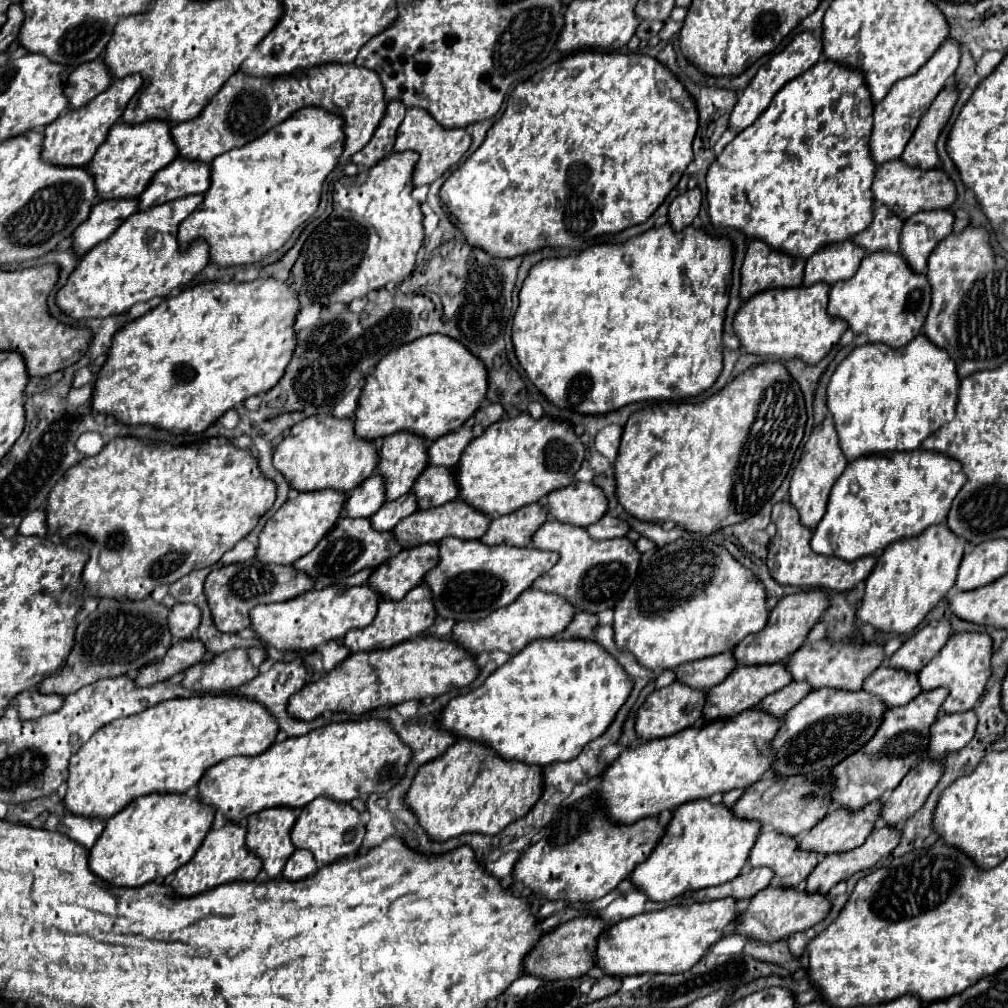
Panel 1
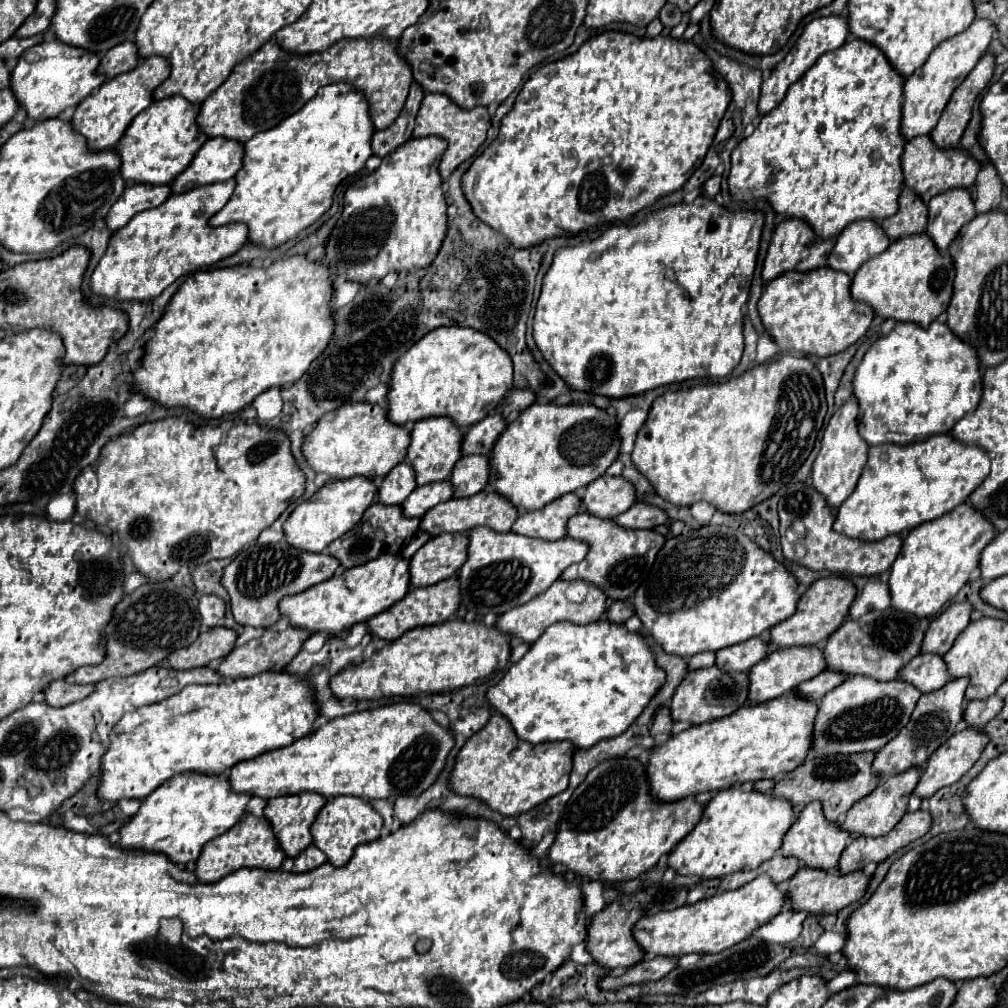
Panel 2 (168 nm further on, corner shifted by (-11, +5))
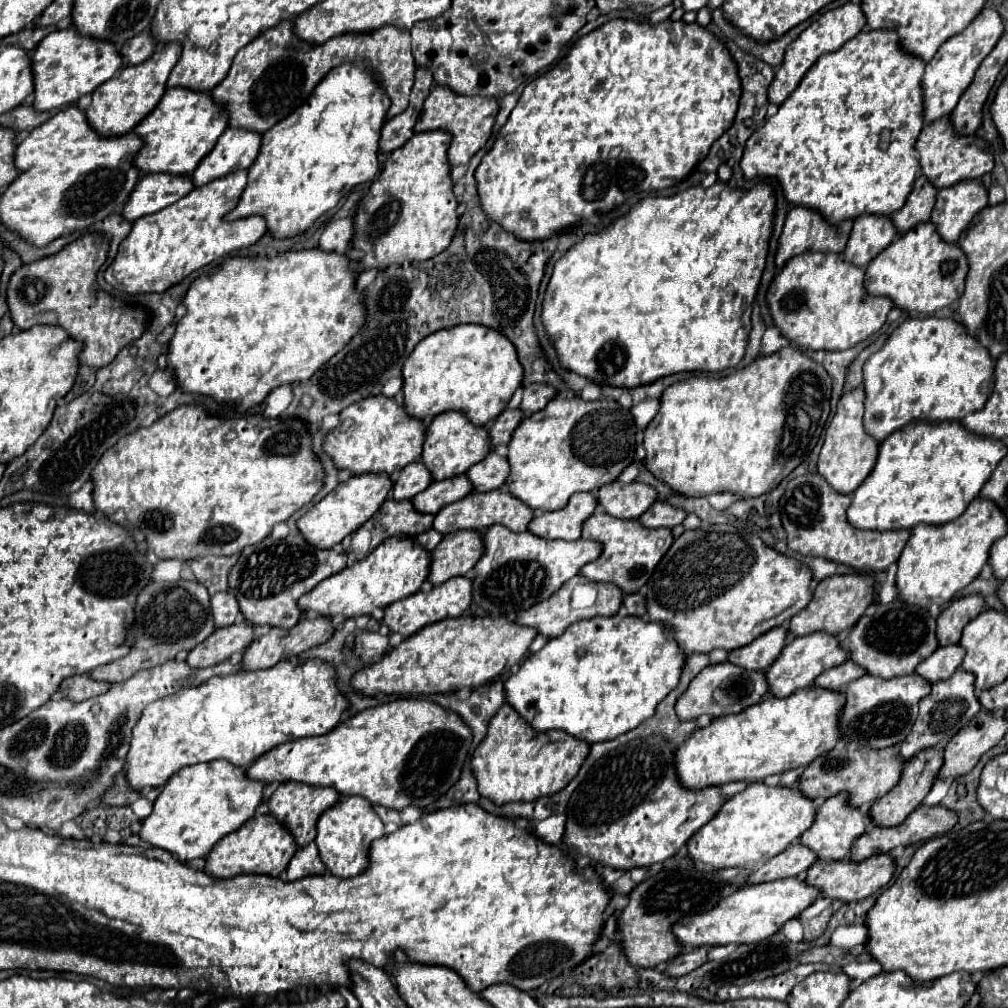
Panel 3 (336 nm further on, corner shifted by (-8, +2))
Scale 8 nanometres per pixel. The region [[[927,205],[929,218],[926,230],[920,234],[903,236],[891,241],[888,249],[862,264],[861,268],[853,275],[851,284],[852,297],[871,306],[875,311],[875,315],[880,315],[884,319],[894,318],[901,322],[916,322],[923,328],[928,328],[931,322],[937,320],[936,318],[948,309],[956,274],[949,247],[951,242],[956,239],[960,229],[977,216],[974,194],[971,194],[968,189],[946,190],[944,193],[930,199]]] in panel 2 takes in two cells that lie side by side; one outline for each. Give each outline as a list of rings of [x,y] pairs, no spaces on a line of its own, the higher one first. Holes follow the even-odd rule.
[[[968,189],[946,190],[944,193],[930,199],[927,205],[929,208],[929,218],[925,230],[926,234],[929,236],[929,239],[934,241],[938,251],[943,254],[949,253],[950,244],[956,239],[960,229],[977,216],[974,194],[971,194]]]
[[[924,231],[891,241],[888,249],[862,264],[853,275],[851,294],[856,300],[871,306],[875,315],[880,315],[884,319],[894,318],[901,322],[916,322],[923,328],[928,328],[931,322],[947,311],[953,294],[955,274],[956,268],[951,254],[938,251],[934,241],[929,239]]]

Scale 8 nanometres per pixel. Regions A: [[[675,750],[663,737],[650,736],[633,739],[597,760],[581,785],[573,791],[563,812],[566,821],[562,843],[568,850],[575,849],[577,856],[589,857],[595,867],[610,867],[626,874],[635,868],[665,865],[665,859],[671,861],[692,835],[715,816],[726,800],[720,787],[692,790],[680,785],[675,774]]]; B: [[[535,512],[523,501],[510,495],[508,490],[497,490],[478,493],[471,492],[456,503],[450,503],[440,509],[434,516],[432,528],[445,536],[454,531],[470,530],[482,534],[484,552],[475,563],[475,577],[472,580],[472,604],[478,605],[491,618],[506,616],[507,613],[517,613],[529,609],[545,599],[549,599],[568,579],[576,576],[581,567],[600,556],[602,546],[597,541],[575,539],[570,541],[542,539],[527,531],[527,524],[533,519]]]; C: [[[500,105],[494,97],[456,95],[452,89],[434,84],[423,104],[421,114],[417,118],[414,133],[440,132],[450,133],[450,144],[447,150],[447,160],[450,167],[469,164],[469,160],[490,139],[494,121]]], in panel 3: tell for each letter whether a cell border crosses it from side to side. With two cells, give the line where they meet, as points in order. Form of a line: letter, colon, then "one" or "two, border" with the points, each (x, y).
A: one
B: two, border (525, 531), (510, 530), (506, 526), (496, 523), (487, 527), (481, 533)
C: one

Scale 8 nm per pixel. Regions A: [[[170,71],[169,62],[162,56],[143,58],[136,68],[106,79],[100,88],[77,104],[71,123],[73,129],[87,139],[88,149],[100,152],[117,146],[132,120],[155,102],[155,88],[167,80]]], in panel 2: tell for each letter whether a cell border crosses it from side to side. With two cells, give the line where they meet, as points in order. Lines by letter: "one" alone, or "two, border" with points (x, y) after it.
A: one

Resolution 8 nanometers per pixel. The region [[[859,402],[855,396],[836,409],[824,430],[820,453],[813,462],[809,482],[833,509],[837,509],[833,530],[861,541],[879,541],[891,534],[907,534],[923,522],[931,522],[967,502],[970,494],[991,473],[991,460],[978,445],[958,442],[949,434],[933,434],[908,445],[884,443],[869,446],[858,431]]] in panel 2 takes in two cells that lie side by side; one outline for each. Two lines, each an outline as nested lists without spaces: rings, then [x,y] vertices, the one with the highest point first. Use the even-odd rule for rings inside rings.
[[[853,395],[831,416],[830,423],[824,430],[824,438],[821,440],[822,448],[811,469],[809,480],[811,486],[824,496],[825,502],[833,509],[838,509],[844,500],[854,492],[863,468],[868,462],[868,452],[871,446],[859,434],[858,415],[859,402]]]
[[[933,434],[908,445],[884,443],[869,448],[868,462],[857,486],[837,509],[833,530],[861,541],[879,541],[891,534],[907,534],[923,522],[931,522],[967,502],[970,494],[991,473],[991,460],[978,445],[958,442],[949,434]]]

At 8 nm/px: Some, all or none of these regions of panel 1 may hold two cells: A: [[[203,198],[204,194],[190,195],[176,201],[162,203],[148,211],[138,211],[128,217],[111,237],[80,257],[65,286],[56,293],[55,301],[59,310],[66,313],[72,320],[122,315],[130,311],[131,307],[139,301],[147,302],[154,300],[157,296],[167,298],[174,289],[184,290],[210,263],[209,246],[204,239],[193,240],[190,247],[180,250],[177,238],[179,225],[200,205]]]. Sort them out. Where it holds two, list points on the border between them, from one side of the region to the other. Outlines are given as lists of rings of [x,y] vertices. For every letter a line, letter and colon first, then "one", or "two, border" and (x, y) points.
A: one

